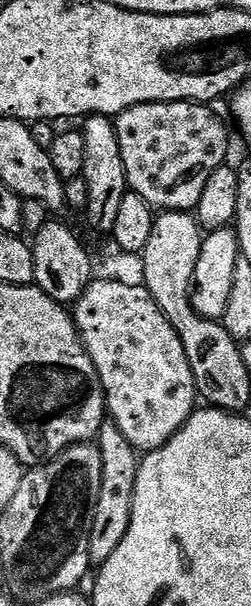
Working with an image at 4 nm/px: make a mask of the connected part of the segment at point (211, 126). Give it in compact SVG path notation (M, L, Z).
M190 100L150 102L130 106L115 117L129 189L146 198L152 209L191 213L210 174L225 167L228 128L208 108L207 103Z

